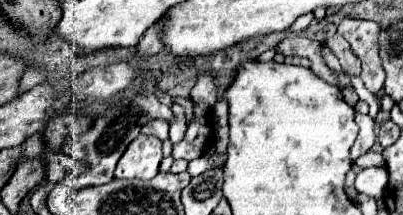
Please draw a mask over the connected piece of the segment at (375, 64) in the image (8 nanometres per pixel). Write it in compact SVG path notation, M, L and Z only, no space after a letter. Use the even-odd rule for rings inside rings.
M343 18L337 26L337 32L351 44L351 50L359 56L363 66L361 80L373 94L377 94L383 88L385 80L385 70L379 56L381 30L381 24L359 18Z

